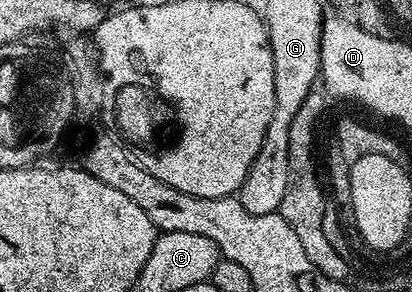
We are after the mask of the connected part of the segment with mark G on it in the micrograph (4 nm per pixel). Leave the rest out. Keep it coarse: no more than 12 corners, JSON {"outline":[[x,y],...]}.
{"outline":[[268,17],[275,104],[237,197],[276,213],[289,125],[321,79],[315,27]]}

